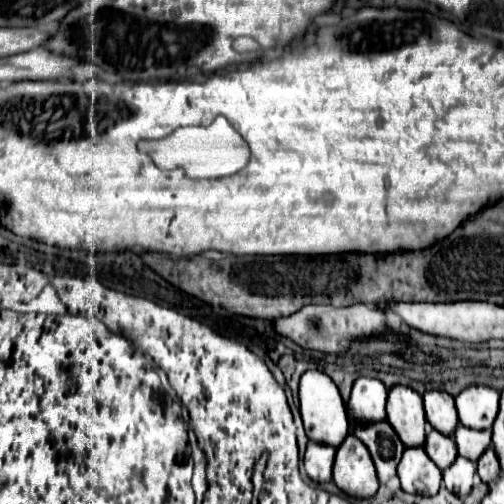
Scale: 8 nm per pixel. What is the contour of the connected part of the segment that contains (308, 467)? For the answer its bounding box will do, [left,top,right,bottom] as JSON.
[303,442,335,482]

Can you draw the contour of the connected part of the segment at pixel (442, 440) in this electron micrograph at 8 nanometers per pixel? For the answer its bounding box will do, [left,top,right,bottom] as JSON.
[423,430,457,470]

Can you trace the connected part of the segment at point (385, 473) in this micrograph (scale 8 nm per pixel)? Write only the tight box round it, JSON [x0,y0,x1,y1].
[349,420,405,484]

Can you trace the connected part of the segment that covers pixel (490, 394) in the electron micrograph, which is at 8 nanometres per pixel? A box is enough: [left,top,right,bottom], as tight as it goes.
[455,384,499,430]

